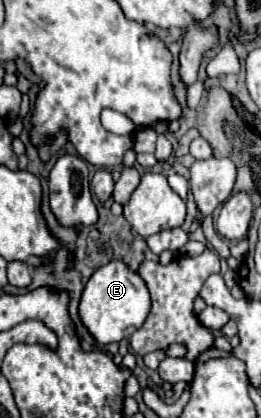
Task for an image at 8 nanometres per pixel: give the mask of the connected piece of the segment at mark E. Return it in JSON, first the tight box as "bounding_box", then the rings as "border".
{"bounding_box":[78,260,150,344],"border":[[[114,260],[106,266],[100,266],[86,282],[78,304],[78,316],[96,342],[110,344],[120,342],[122,338],[130,338],[144,324],[144,318],[148,316],[148,306],[150,298],[144,280],[136,272],[128,270],[124,262]]]}

